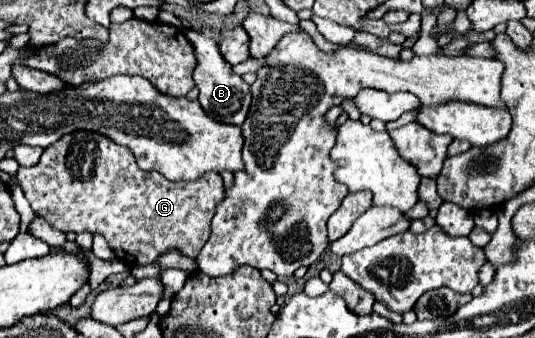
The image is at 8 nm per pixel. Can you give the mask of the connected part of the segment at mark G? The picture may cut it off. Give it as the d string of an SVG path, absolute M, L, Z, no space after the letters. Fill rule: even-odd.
M73 132L45 148L37 166L19 168L17 180L31 208L49 220L61 232L99 232L109 242L115 258L131 266L157 264L167 250L179 250L187 258L195 258L211 232L211 218L217 202L223 198L223 180L219 174L203 174L195 182L171 182L159 172L145 172L135 164L129 148L115 144L107 136L95 132Z

